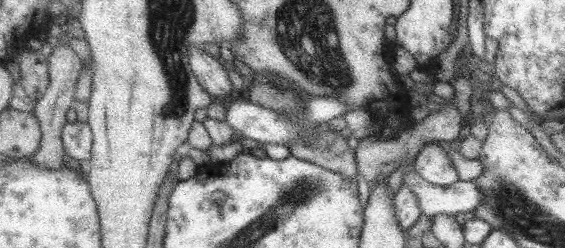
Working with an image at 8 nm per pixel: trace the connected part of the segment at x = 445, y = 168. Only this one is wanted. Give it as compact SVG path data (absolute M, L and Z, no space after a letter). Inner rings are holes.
M443 141L423 143L414 157L412 169L425 181L436 186L447 186L458 180L456 169L443 151Z

